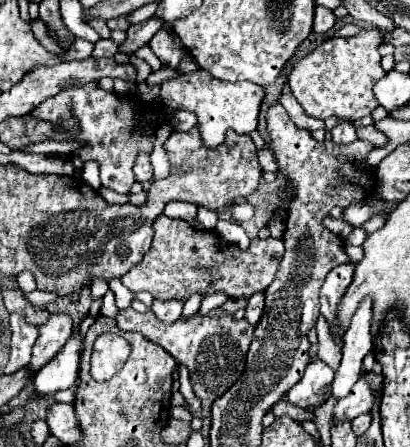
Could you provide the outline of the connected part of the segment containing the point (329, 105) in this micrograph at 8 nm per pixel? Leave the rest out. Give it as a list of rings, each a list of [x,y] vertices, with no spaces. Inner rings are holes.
[[[362,30],[350,38],[330,38],[320,44],[310,56],[302,58],[290,74],[290,90],[300,102],[300,106],[312,116],[326,120],[338,116],[342,120],[358,120],[368,116],[376,106],[372,86],[386,74],[380,66],[378,46],[382,36],[378,30]]]

